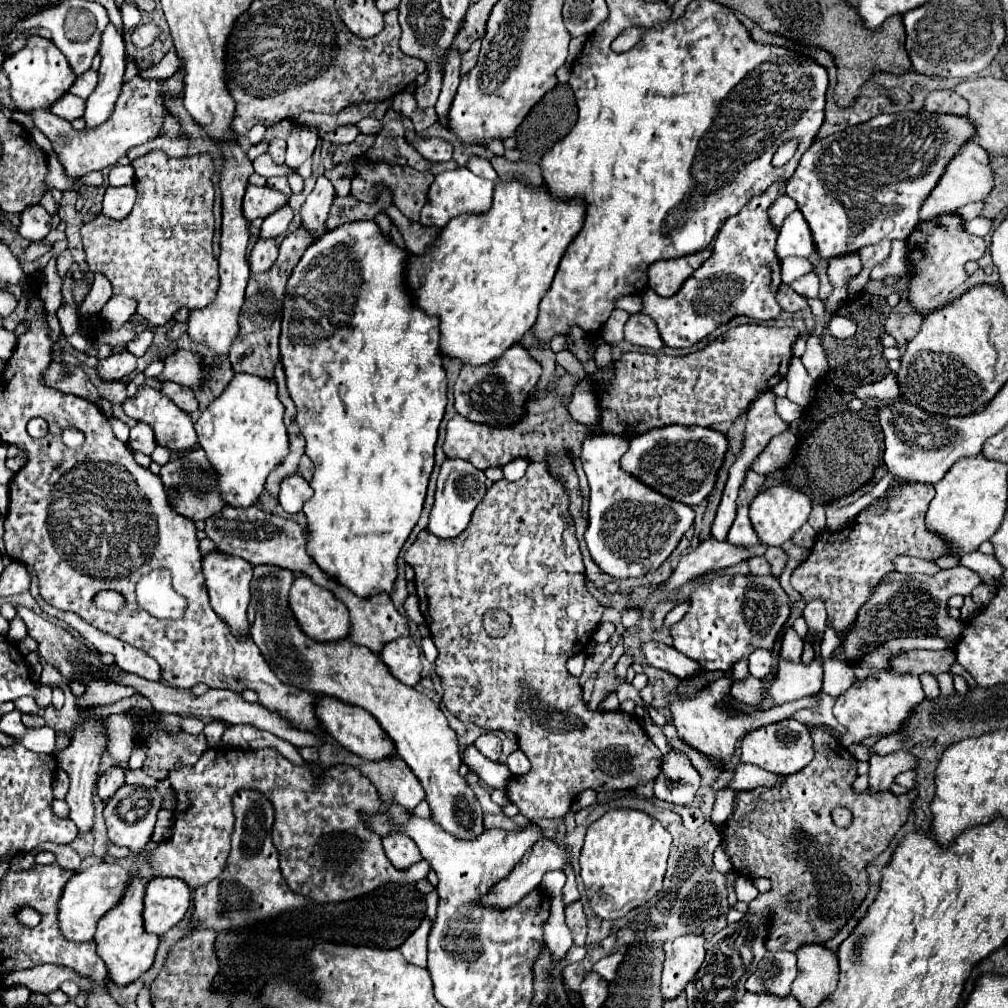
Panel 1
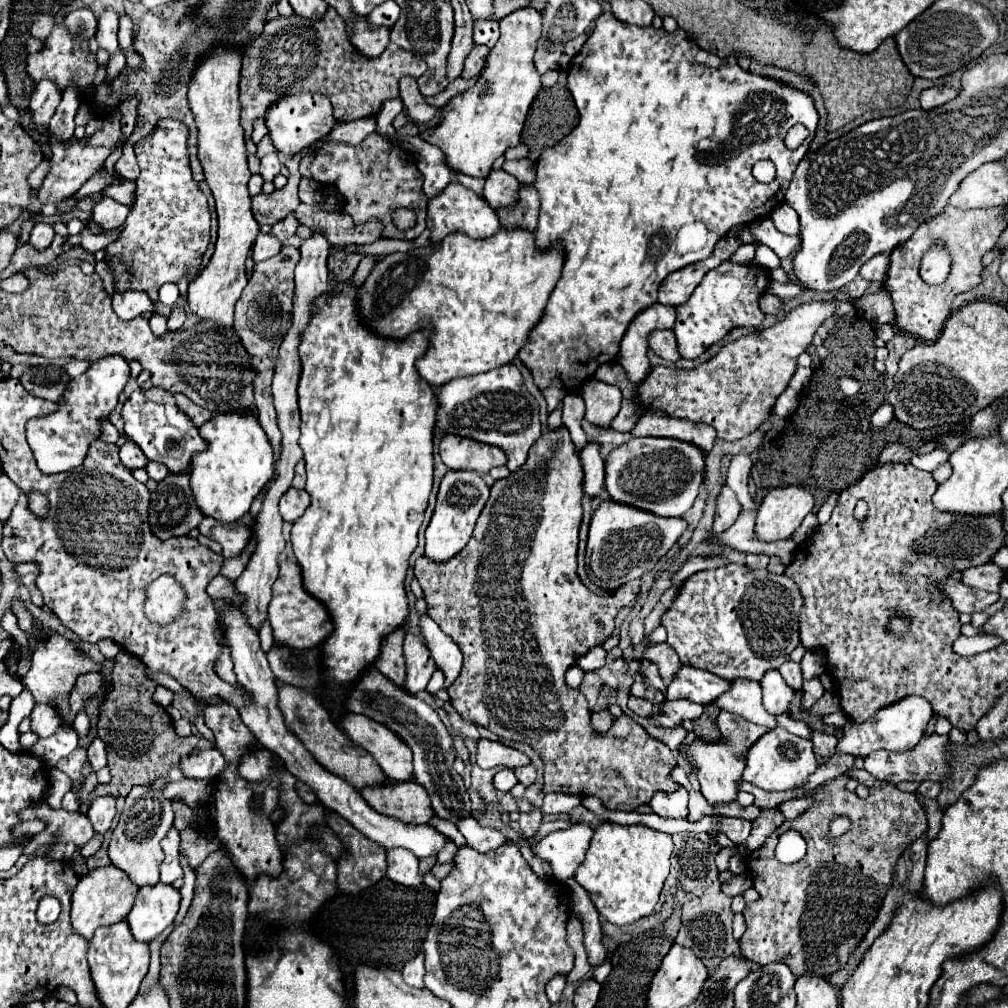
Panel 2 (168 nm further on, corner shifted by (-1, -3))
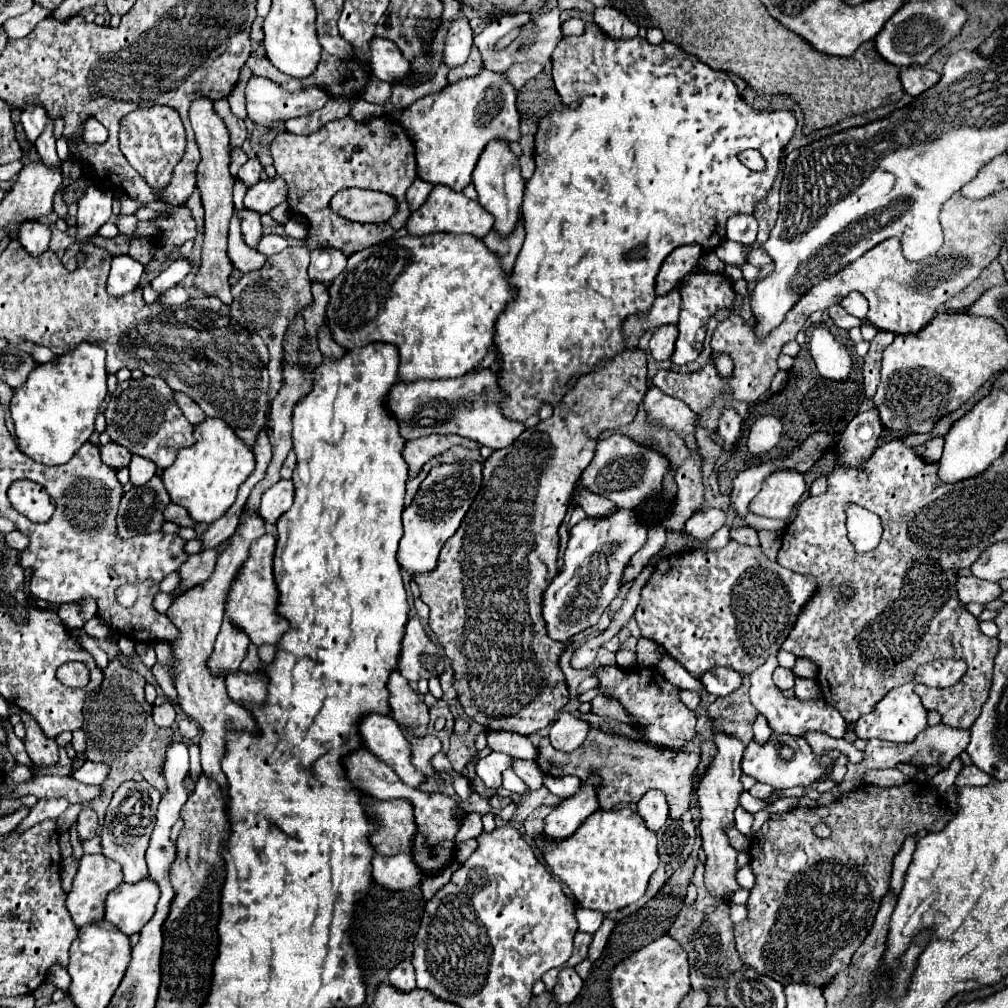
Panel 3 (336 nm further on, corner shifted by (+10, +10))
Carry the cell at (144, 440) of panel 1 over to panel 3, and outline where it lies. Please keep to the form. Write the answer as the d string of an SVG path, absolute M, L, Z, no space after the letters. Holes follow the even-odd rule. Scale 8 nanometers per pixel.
M108 442L100 448L100 454L102 454L102 462L106 462L108 466L112 468L122 468L122 466L128 466L130 464L130 458L132 454L128 452L128 448L116 444L116 442Z

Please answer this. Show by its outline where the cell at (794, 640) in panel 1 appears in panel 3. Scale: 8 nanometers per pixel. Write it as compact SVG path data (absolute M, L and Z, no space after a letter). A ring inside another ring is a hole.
M778 666L778 668L774 670L774 682L776 682L776 686L778 686L780 690L792 688L792 686L794 686L794 674L792 674L792 670Z

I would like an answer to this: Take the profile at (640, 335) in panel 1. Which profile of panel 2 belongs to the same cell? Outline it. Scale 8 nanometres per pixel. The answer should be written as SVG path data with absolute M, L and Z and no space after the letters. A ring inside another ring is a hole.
M659 329L659 331L653 331L651 337L649 337L649 347L663 359L667 361L677 361L681 355L679 355L679 349L677 349L677 339L675 339L675 333L669 331L669 329Z

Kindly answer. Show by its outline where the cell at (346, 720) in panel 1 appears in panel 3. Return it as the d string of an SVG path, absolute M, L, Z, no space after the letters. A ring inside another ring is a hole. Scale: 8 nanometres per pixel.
M368 714L358 724L360 738L364 746L376 754L384 764L388 764L398 778L418 788L426 778L412 766L410 762L410 744L404 738L398 722L392 716L384 714Z

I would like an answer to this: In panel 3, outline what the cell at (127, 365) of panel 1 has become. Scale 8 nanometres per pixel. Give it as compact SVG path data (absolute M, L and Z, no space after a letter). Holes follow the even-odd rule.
M80 344L54 362L40 364L10 402L20 450L44 466L64 464L94 432L94 420L106 398L106 354L96 344Z

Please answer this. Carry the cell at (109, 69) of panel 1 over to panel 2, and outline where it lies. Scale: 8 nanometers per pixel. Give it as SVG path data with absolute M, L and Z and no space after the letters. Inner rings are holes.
M105 7L105 11L99 15L97 43L99 43L99 47L107 49L109 55L113 55L119 49L117 29L119 29L119 15L111 7Z

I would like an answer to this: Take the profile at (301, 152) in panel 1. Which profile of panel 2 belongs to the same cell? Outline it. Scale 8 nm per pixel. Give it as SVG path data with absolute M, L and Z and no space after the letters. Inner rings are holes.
M319 93L283 95L283 99L277 99L271 105L271 109L267 109L267 115L265 115L265 125L267 125L269 137L283 157L293 157L295 153L299 153L313 141L329 135L335 123L337 121L333 117L331 101Z

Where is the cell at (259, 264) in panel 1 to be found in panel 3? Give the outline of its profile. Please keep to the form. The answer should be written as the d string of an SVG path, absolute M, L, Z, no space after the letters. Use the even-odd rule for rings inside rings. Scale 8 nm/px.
M244 210L242 212L242 234L244 234L244 242L250 248L258 248L258 242L262 238L260 214L256 214L254 210Z

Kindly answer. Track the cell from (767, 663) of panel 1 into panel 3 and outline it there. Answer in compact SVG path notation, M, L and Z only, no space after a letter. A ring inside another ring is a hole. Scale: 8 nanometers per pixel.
M776 656L768 658L758 670L750 674L750 702L758 712L762 712L768 718L768 724L778 734L792 734L802 736L806 730L818 730L834 738L842 738L846 732L846 722L842 714L824 698L818 700L798 700L798 698L786 698L780 688L772 682L772 670L778 666Z

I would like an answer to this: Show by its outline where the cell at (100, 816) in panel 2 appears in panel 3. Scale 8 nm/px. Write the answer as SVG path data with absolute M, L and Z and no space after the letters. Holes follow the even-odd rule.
M86 806L82 808L78 822L76 822L76 830L78 830L78 838L86 840L86 838L94 838L96 830L98 830L98 816L94 812L94 808Z

